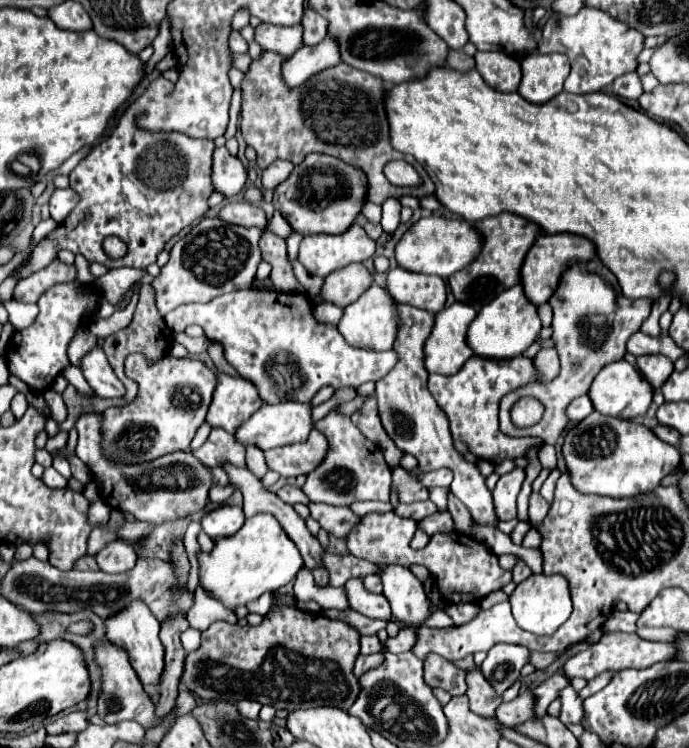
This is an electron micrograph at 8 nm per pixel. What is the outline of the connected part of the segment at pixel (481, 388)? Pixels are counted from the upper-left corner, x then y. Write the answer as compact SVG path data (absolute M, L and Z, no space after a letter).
M473 355L455 375L429 375L429 391L439 403L439 407L447 413L451 421L453 439L465 441L469 445L469 451L475 453L479 459L501 463L507 457L509 459L525 457L531 447L543 445L539 437L513 439L501 433L497 417L501 397L535 381L537 381L537 369L533 365L533 359L527 359L523 355L513 359L485 359Z

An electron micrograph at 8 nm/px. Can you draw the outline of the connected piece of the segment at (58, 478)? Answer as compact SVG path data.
M53 467L45 469L45 473L43 473L43 481L45 481L49 487L55 487L55 489L67 485L67 479L65 479L61 473L57 473Z

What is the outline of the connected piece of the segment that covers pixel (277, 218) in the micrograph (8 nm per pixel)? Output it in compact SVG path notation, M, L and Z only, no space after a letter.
M275 211L273 219L269 219L269 229L271 229L273 233L283 235L283 239L287 239L287 237L291 235L291 227L289 227L289 223L285 221L285 217L283 217L279 211Z

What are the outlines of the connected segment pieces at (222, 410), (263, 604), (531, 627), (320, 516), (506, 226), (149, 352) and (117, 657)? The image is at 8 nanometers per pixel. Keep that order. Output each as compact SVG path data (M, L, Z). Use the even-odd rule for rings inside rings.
M217 373L217 387L213 391L213 401L209 405L207 423L211 427L223 427L233 433L263 405L257 387L243 379Z
M265 593L261 595L261 599L255 599L253 603L249 603L249 611L251 613L259 613L259 615L267 615L269 607L271 607L271 599L273 599L273 593Z
M531 575L521 581L509 595L513 617L523 631L533 635L553 635L571 615L571 595L569 581L563 575Z
M309 503L311 517L331 535L345 537L359 523L359 515L355 515L349 507L333 507L325 503Z
M495 215L495 217L483 219L481 223L475 223L475 227L483 235L483 251L469 267L449 277L449 287L457 301L471 305L475 309L481 309L485 303L493 301L501 291L521 281L523 259L531 249L531 245L535 243L537 235L541 233L541 227L517 215Z
M143 285L143 289L141 289L141 299L139 299L139 305L137 305L137 309L135 309L133 321L131 321L125 329L121 329L121 331L109 335L107 341L105 341L105 345L103 345L103 351L105 351L107 359L109 359L109 363L111 363L113 371L115 371L115 375L117 375L117 377L125 383L125 387L127 387L125 403L129 403L129 401L135 399L135 387L137 387L137 383L131 381L129 377L125 377L125 373L123 373L125 357L131 355L131 353L141 353L141 355L145 355L149 361L159 361L159 359L163 359L163 355L169 353L169 347L171 347L171 345L173 345L173 333L171 333L171 329L167 327L165 319L161 317L161 313L159 313L157 307L155 307L155 289L153 289L151 285Z
M103 643L95 651L95 659L97 659L101 673L103 673L103 689L101 689L99 703L97 703L99 717L105 723L119 723L119 721L131 719L131 721L141 723L147 731L153 727L159 727L163 723L163 717L155 715L155 703L143 691L141 681L135 677L135 671L127 659L127 653L123 649L115 647L113 643Z

